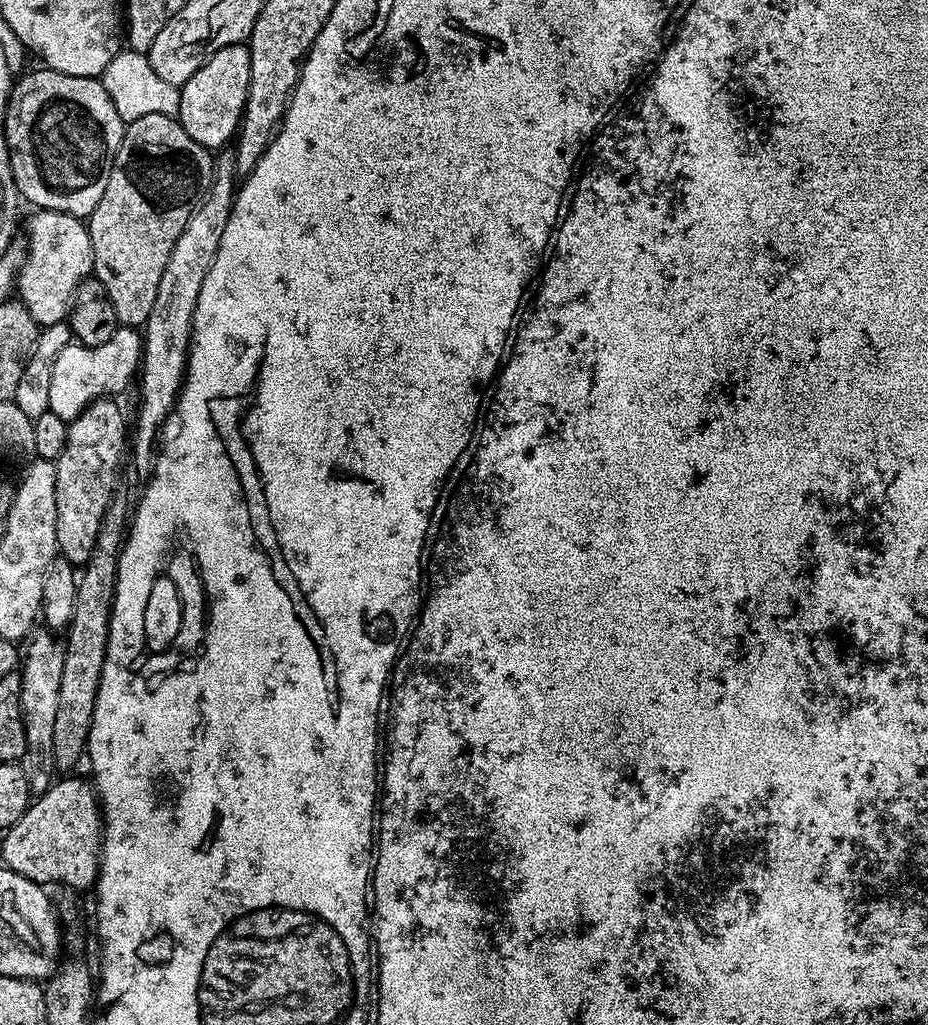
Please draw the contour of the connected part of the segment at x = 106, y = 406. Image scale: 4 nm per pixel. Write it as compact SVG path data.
M112 398L95 400L88 408L78 414L68 426L66 442L62 454L56 462L56 481L54 482L54 506L56 507L56 546L59 555L67 558L74 566L84 566L95 548L96 535L102 526L103 515L111 504L112 495L118 488L116 475L120 472L120 459L126 456L126 441L130 432L124 429L124 412Z

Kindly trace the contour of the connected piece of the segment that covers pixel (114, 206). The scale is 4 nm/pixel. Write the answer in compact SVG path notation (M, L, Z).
M142 114L142 118L127 121L106 190L102 190L98 206L86 220L92 243L94 276L106 286L106 294L110 294L110 302L114 302L117 325L140 330L150 318L154 298L158 298L162 270L166 270L166 262L170 262L170 250L174 250L174 242L178 242L182 230L186 230L186 222L190 222L206 189L212 184L213 167L213 153L194 142L176 116Z

